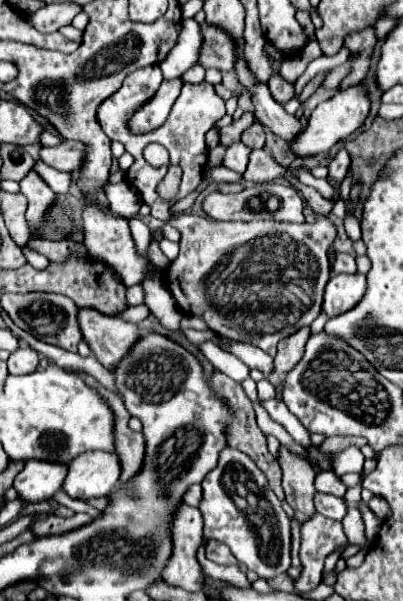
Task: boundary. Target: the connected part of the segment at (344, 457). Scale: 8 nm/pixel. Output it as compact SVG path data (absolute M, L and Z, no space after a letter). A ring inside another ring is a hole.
M351 446L343 452L337 452L337 454L331 454L329 456L331 460L331 470L341 476L341 474L347 474L347 472L361 472L363 470L363 454L359 448Z

